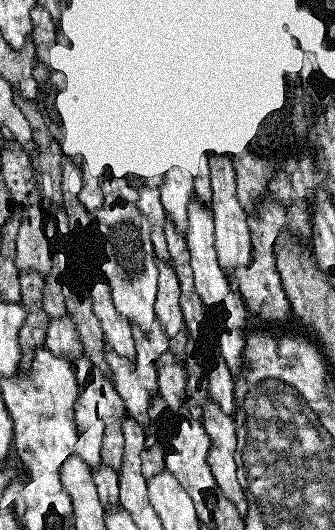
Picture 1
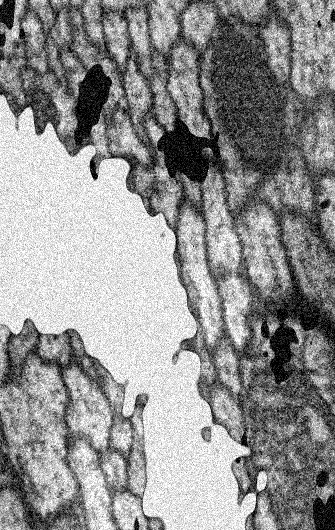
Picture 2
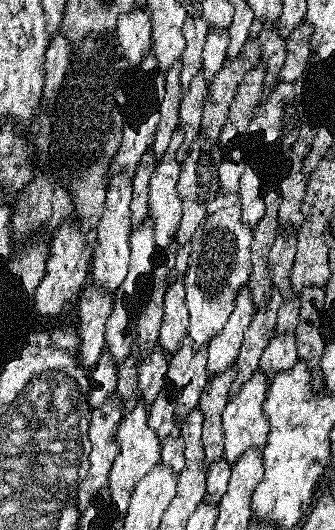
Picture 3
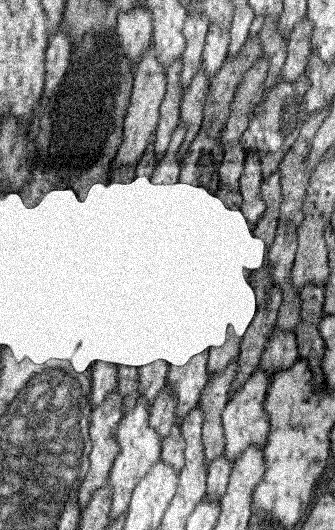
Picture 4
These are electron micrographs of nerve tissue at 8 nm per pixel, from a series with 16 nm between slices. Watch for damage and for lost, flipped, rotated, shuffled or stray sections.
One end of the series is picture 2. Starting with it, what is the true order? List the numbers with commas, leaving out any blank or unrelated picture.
2, 1, 4, 3

